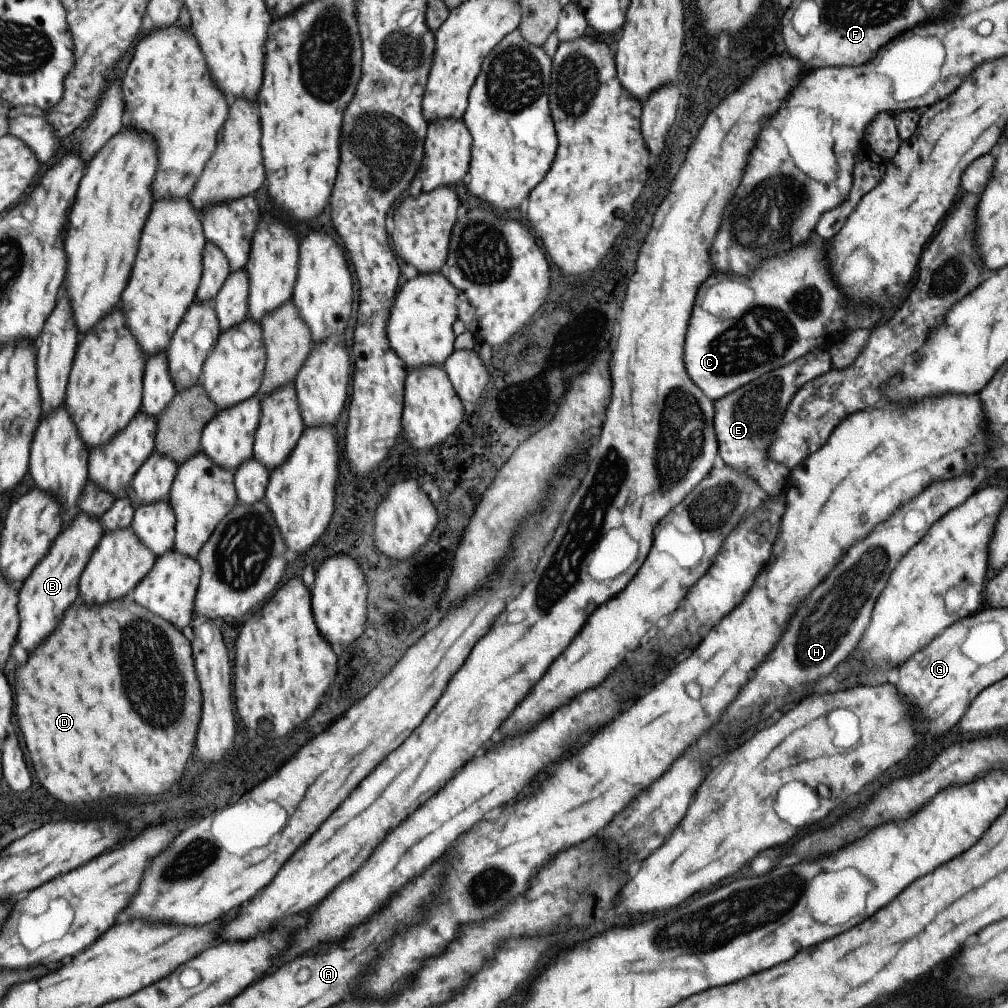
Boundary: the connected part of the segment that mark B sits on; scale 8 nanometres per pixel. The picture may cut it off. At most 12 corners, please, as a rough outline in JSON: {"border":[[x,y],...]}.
{"border":[[78,511],[19,592],[17,642],[47,638],[103,532]]}

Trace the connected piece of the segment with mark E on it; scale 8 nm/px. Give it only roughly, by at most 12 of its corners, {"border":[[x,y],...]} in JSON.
{"border":[[827,352],[758,376],[712,401],[717,452],[767,494],[789,468],[768,459],[799,387]]}

